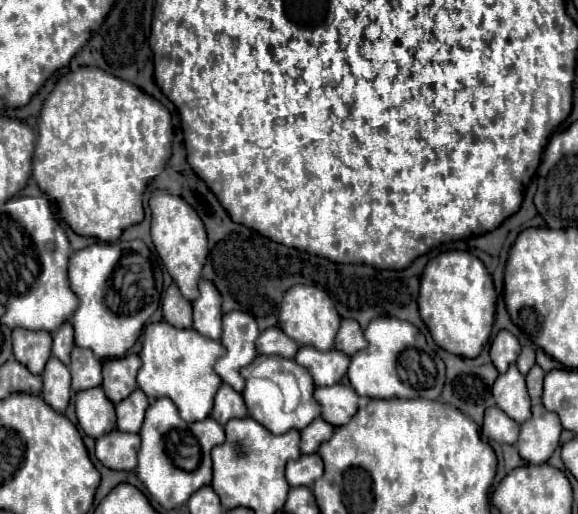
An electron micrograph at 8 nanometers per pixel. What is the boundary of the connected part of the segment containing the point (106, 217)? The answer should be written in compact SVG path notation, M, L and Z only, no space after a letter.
M78 67L60 77L56 89L42 105L32 177L56 203L62 221L68 223L76 235L116 241L124 229L144 219L142 193L148 181L164 171L164 165L172 155L173 135L171 114L160 101L102 69Z

